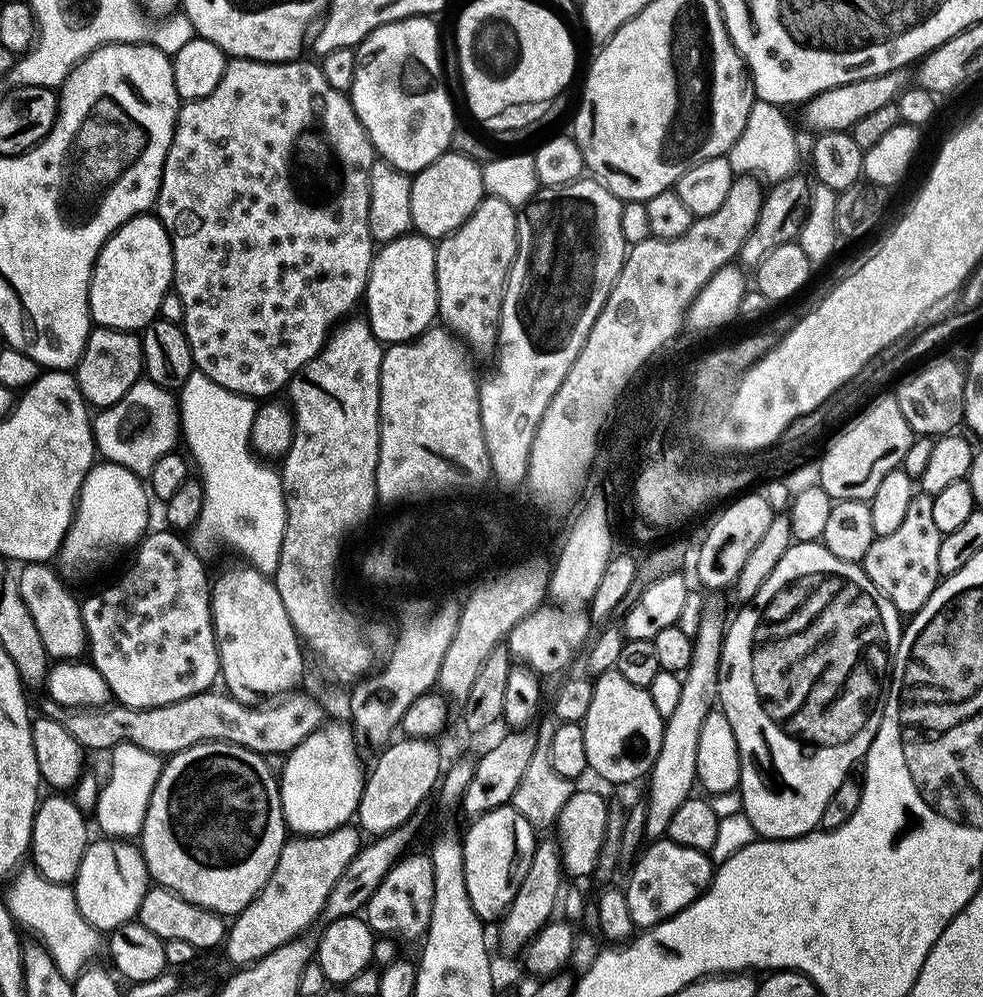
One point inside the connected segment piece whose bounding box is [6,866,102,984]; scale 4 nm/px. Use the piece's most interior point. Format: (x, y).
(50, 910)

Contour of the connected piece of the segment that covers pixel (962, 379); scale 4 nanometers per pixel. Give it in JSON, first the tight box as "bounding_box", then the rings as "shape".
{"bounding_box":[894,358,966,438],"shape":[[[932,358],[924,365],[921,372],[908,376],[894,392],[898,406],[902,406],[902,414],[906,422],[910,422],[913,433],[917,437],[939,438],[950,436],[956,428],[965,423],[964,403],[966,402],[966,368],[956,360],[936,360]]]}

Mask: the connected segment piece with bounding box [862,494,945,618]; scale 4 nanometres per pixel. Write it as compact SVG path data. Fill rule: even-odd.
M916 494L910 508L899 527L890 537L882 537L870 546L870 554L862 562L862 567L870 582L882 590L886 598L900 612L901 617L911 618L930 602L934 590L941 582L939 554L945 540L934 523L934 499L927 494Z

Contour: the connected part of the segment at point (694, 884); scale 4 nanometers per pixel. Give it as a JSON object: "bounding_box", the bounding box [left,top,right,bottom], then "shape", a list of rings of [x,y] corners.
{"bounding_box":[626,838,714,930],"shape":[[[665,838],[649,843],[643,854],[637,859],[631,872],[632,877],[629,878],[628,884],[626,883],[630,918],[634,918],[637,929],[651,930],[662,922],[673,920],[679,912],[689,908],[697,898],[707,892],[708,887],[712,885],[714,864],[709,853],[683,848],[674,843],[673,840]]]}

